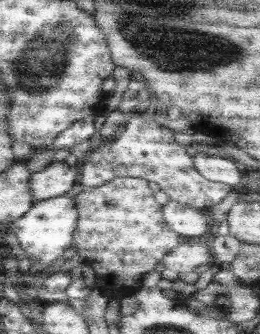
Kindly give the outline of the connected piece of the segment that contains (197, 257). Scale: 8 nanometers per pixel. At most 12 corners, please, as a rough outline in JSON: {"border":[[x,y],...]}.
{"border":[[200,242],[180,244],[164,256],[162,266],[192,272],[210,260]]}

